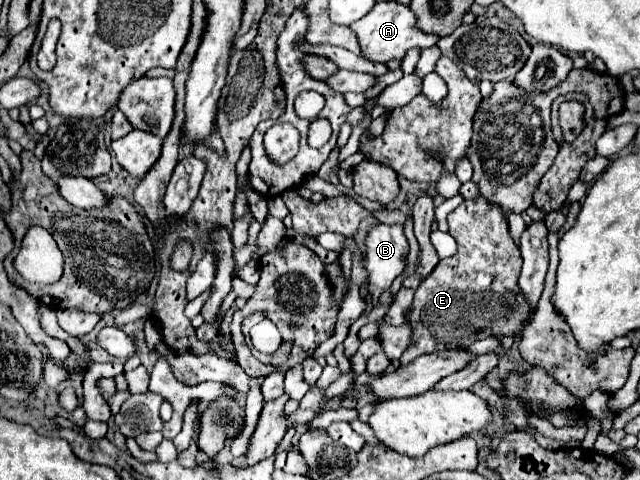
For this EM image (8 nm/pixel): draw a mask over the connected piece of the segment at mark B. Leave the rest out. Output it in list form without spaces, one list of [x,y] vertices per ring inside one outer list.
[[[371,225],[363,243],[361,265],[367,271],[367,285],[387,291],[395,277],[405,269],[409,241],[401,225]]]

